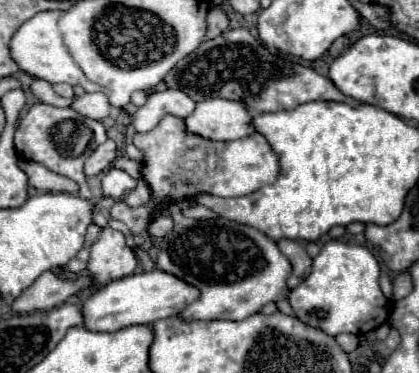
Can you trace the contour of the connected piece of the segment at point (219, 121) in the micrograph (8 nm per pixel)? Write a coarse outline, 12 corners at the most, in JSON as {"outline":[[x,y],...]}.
{"outline":[[200,101],[188,133],[234,141],[254,133],[252,115],[236,101]]}

